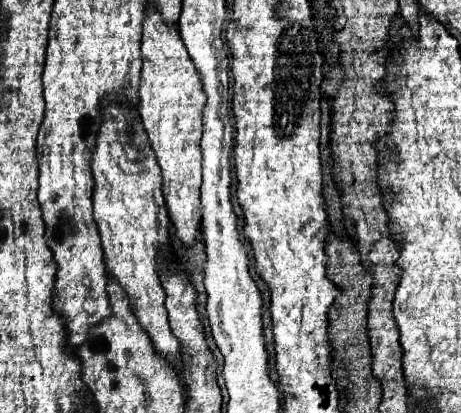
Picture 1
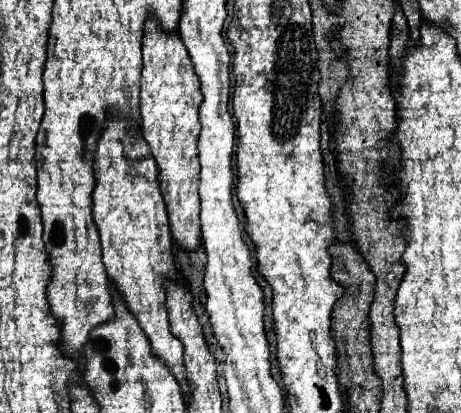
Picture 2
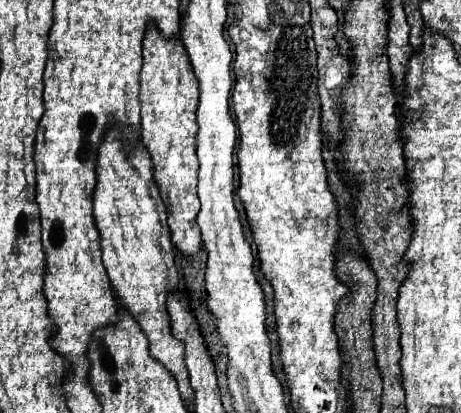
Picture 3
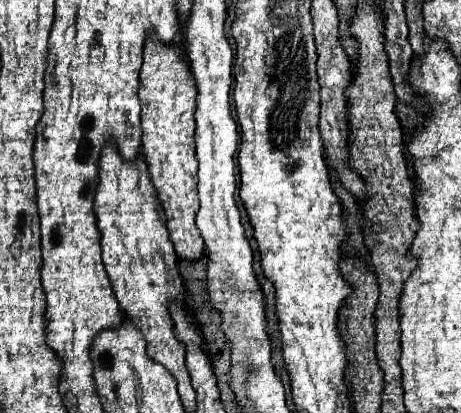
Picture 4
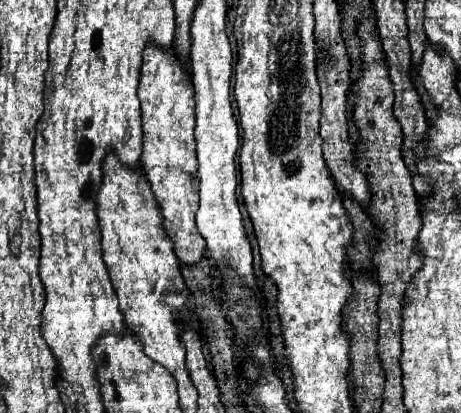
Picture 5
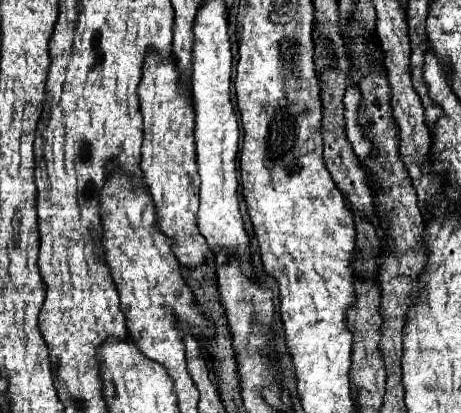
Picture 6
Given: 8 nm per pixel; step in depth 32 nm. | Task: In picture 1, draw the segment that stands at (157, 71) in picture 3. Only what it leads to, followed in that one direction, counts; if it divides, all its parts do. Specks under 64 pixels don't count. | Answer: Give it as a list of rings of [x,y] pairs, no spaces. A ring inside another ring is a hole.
[[[146,12],[144,18],[144,34],[142,34],[142,78],[140,78],[140,116],[144,130],[148,134],[150,146],[158,158],[162,168],[162,194],[168,206],[168,214],[174,226],[174,236],[188,248],[196,244],[196,236],[200,232],[200,184],[202,184],[202,170],[200,170],[200,136],[202,136],[202,106],[206,96],[202,92],[202,80],[194,68],[194,62],[188,56],[188,50],[180,38],[176,26],[166,26],[158,12]]]

